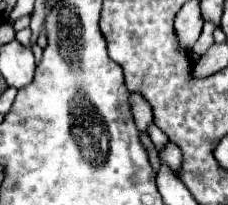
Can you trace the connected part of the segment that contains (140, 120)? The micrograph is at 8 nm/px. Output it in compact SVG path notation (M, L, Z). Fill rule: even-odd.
M131 93L131 109L133 109L133 117L137 123L137 129L147 133L147 127L153 123L153 113L151 113L151 105L137 93Z

